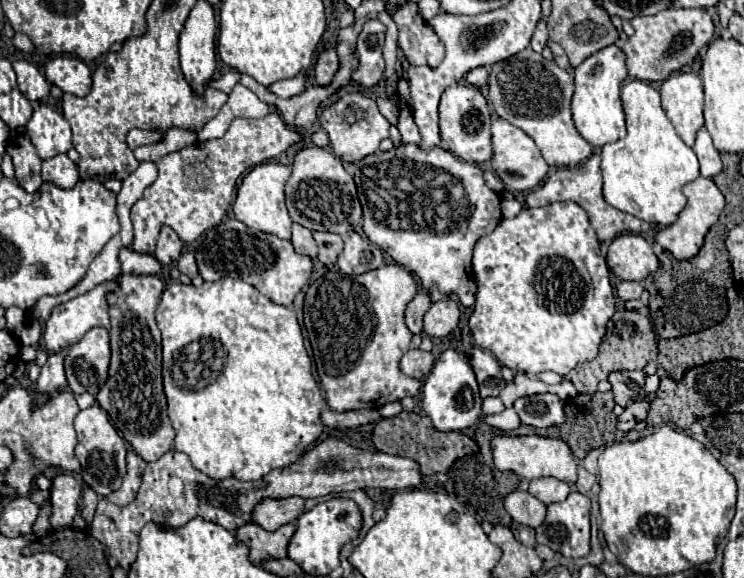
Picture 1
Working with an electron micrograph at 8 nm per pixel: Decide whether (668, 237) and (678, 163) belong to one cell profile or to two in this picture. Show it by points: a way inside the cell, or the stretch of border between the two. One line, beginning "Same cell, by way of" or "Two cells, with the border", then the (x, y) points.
Two cells, with the border (659, 228), (670, 226), (677, 220), (677, 216), (687, 205), (687, 197), (682, 191), (683, 186), (696, 180), (700, 175)

